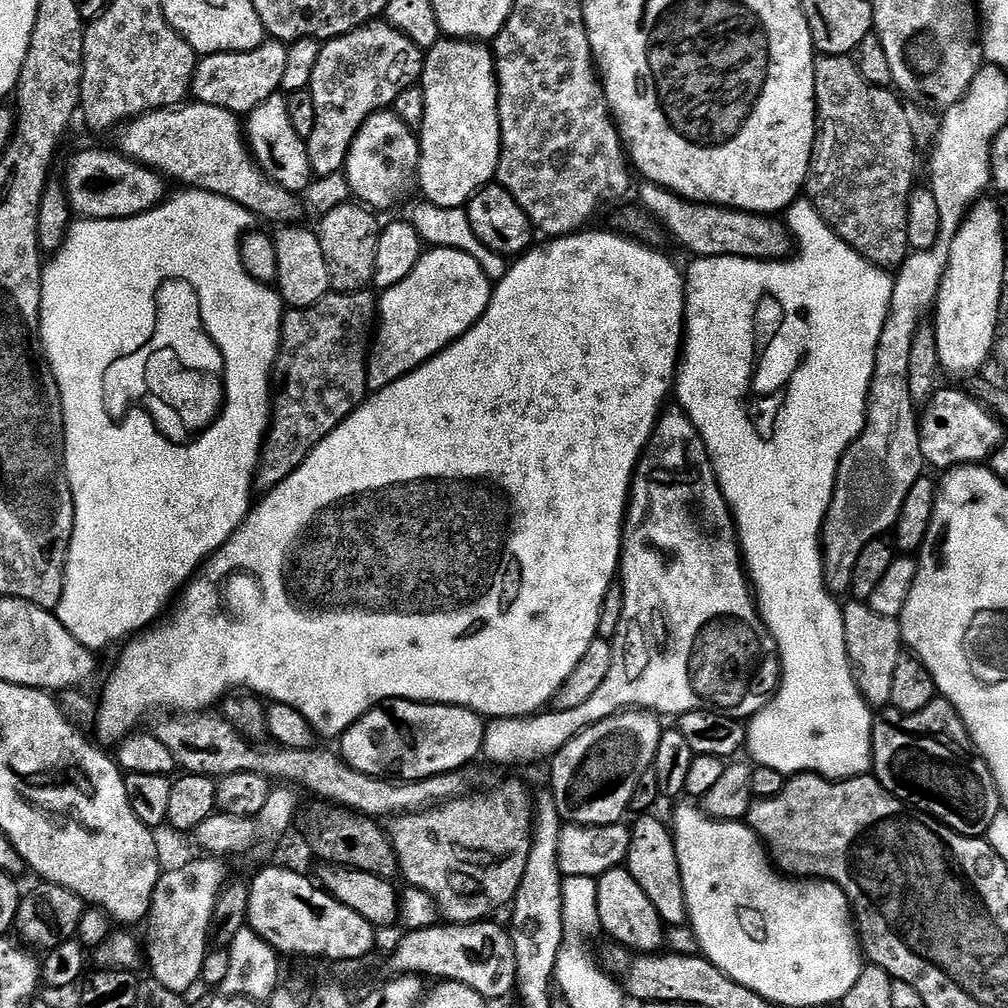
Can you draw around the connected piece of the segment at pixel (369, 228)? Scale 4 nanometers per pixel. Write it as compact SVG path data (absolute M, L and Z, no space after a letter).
M349 202L319 217L318 235L322 242L322 254L326 254L332 288L337 293L365 291L376 279L376 255L382 224L371 215L375 216L367 207Z

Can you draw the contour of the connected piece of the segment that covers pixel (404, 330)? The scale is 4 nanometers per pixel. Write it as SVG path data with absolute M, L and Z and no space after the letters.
M449 248L425 251L410 275L379 297L378 335L368 357L369 389L372 392L381 392L386 386L407 376L470 331L484 317L484 311L492 300L494 284L488 280L491 280L489 273L484 272L477 260L464 252Z

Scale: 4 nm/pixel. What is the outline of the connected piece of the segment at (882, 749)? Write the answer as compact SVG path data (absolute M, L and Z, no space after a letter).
M943 698L932 700L930 706L917 712L900 712L897 708L885 707L872 728L872 768L876 779L891 796L897 796L917 813L939 820L959 836L983 837L1002 810L996 779L983 756L976 751L958 710Z

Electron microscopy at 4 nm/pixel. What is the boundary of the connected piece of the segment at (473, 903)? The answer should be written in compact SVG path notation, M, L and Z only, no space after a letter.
M512 780L509 784L504 784L501 788L496 788L493 792L484 792L481 796L477 794L461 796L459 800L449 800L446 804L441 804L435 808L425 808L423 812L409 812L400 814L391 821L392 825L387 825L386 831L392 838L392 845L400 859L400 871L403 879L408 879L407 883L414 888L420 888L426 894L430 894L436 901L439 915L444 916L449 925L458 924L479 924L487 921L491 912L496 912L500 907L511 905L516 898L516 891L526 874L526 862L532 849L532 830L534 827L534 796L528 793L528 788L518 781Z

